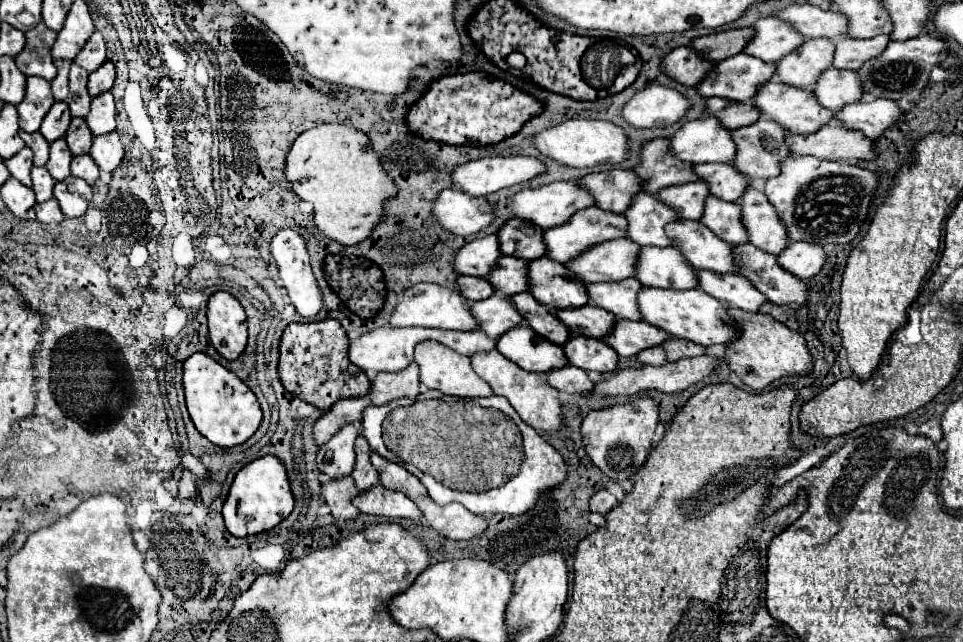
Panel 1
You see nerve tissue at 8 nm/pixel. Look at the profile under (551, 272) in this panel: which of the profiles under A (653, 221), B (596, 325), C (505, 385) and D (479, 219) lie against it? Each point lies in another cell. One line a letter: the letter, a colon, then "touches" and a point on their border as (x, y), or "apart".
A: apart
B: touches (571, 307)
C: apart
D: apart

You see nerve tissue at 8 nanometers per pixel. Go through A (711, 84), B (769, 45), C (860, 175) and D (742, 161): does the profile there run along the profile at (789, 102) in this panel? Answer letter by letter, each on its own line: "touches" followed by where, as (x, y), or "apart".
A: touches (758, 87)
B: apart
C: apart
D: touches (775, 122)

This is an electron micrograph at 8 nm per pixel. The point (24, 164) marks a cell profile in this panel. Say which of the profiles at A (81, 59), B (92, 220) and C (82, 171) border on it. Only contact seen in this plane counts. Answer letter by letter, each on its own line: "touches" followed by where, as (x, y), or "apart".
A: apart
B: apart
C: apart

